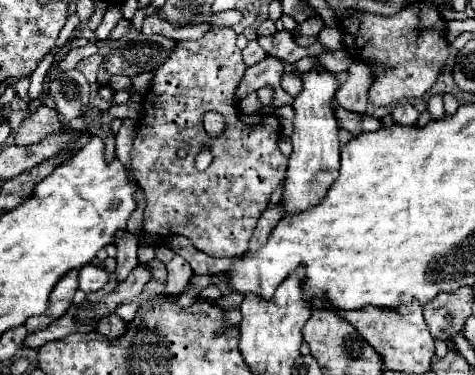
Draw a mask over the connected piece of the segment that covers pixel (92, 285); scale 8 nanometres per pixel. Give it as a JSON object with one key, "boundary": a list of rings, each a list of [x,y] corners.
{"boundary":[[[89,263],[89,265],[81,267],[81,271],[79,271],[79,289],[85,293],[95,293],[107,283],[107,279],[109,279],[109,275],[105,269],[99,269]]]}

